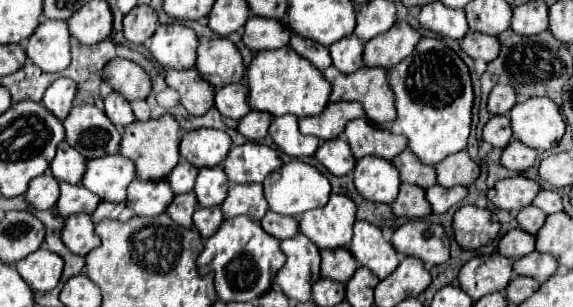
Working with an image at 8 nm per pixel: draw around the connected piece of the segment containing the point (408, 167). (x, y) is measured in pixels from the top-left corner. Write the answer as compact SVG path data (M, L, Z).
M409 150L401 152L401 154L395 156L391 162L393 162L393 166L399 170L401 182L415 184L415 186L421 186L421 188L429 188L429 186L433 186L433 184L419 184L419 182L437 182L437 180L435 180L435 168L421 164L421 162L415 158L415 154L409 152Z

